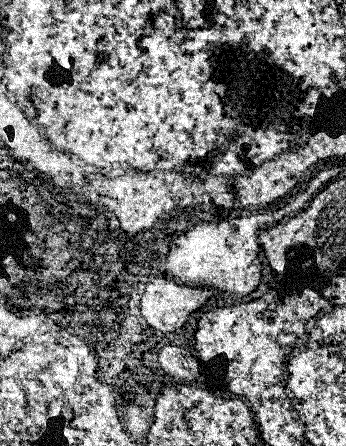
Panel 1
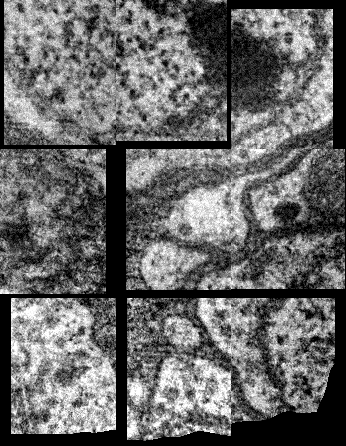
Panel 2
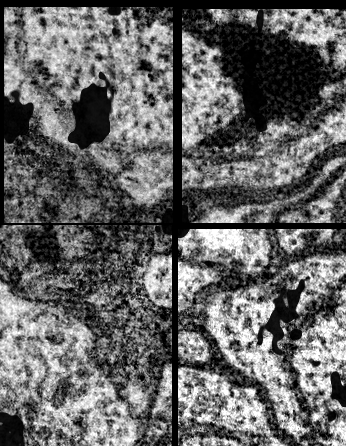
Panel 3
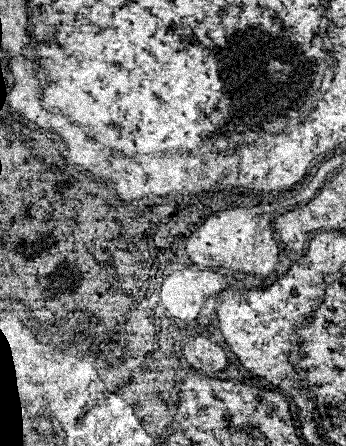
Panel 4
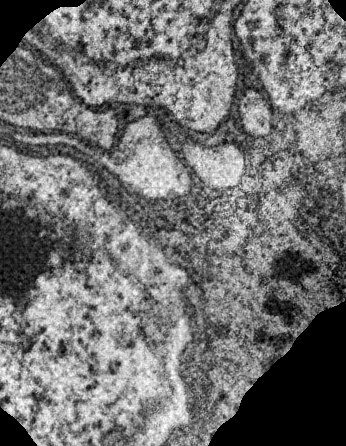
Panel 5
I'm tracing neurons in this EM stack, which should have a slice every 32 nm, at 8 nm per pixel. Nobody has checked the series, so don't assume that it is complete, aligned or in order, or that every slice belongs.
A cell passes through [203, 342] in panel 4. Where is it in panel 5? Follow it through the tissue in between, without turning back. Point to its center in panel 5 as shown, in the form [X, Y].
[255, 114]

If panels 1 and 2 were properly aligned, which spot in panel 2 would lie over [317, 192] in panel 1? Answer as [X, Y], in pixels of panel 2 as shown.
[304, 151]

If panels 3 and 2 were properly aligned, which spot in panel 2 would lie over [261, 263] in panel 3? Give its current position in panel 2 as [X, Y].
[238, 240]

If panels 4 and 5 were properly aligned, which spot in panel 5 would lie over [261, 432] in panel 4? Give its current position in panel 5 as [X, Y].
[276, 18]

